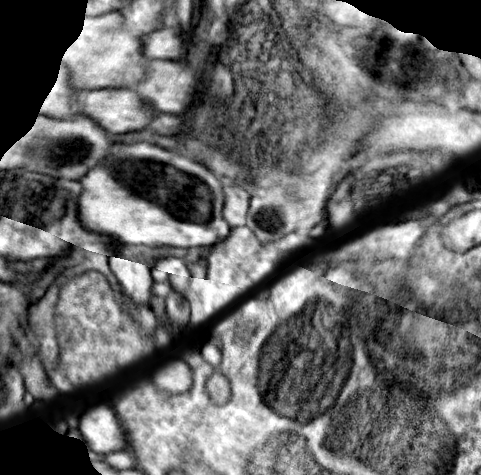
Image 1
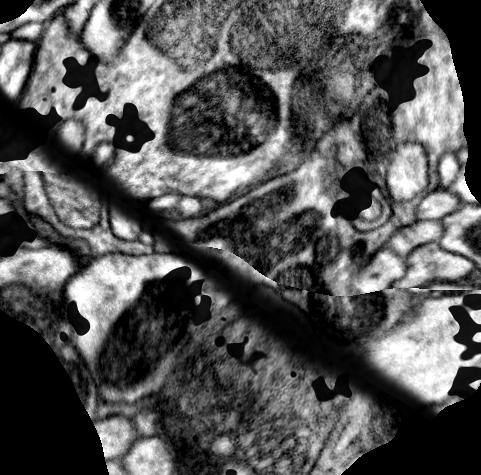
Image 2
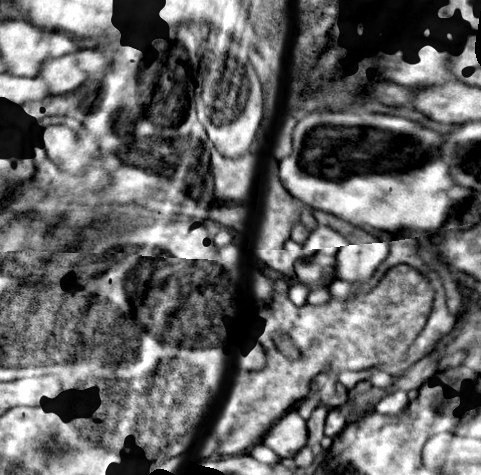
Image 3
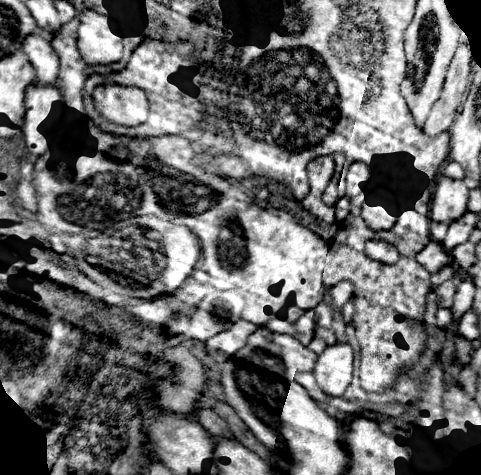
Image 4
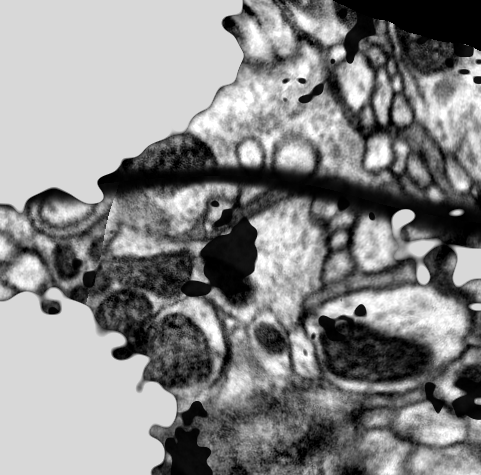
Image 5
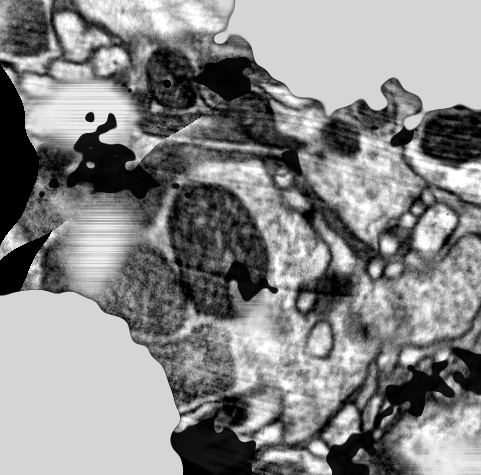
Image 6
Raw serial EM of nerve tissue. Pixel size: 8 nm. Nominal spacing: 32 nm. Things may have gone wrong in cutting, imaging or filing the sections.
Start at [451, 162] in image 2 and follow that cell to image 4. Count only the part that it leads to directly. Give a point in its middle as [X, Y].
[66, 11]

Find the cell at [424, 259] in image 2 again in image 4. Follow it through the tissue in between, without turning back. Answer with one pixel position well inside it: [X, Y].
[2, 87]

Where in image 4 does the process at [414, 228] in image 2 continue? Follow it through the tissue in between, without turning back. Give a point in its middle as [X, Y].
[46, 62]

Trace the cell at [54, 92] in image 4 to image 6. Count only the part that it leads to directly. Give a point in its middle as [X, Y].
[107, 61]

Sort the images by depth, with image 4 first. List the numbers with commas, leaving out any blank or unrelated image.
4, 5, 1, 3, 6, 2

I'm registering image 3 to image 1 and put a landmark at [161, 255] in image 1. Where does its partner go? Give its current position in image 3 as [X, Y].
[343, 228]

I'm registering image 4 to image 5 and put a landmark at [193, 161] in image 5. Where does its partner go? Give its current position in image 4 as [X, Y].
[321, 103]

